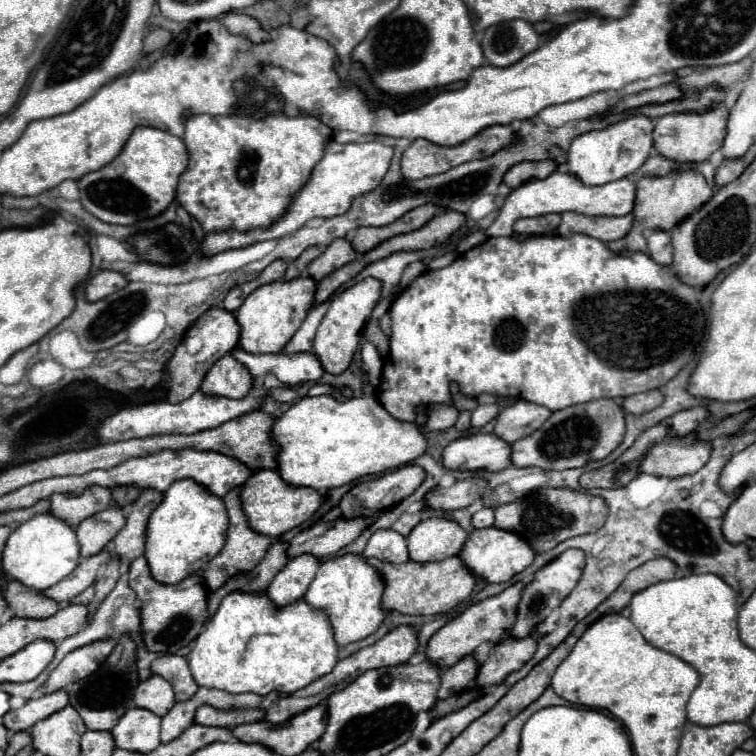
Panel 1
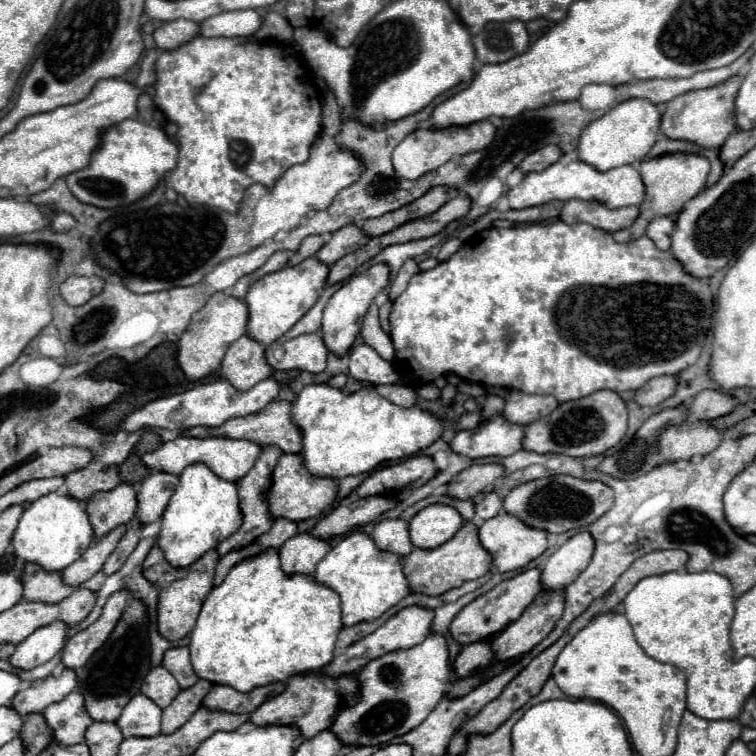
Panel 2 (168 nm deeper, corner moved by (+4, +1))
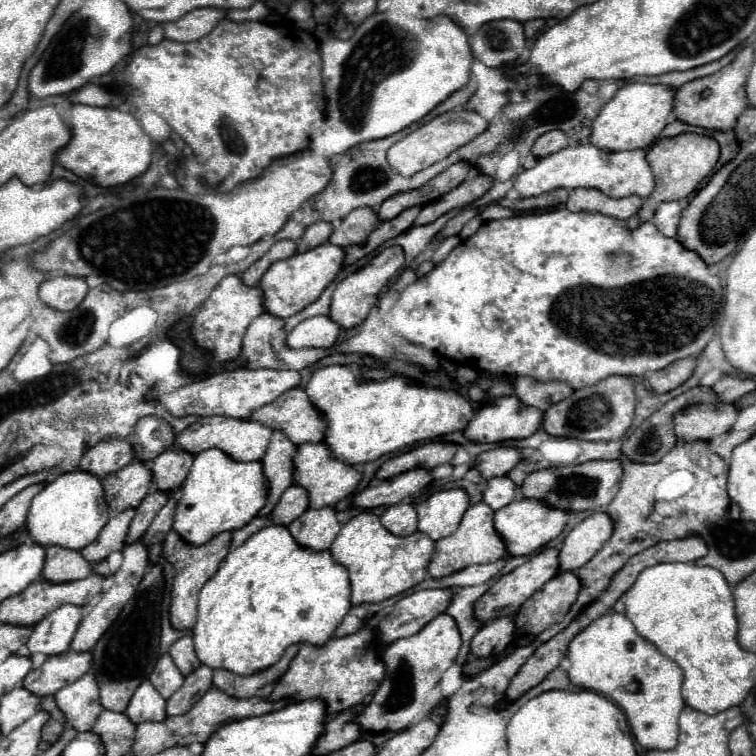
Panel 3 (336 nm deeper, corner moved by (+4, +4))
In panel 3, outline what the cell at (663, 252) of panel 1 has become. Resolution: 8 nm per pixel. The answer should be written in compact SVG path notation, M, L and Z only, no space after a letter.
M671 201L671 203L661 203L655 217L653 217L653 225L659 229L661 235L665 237L675 237L677 235L677 223L681 217L681 205Z

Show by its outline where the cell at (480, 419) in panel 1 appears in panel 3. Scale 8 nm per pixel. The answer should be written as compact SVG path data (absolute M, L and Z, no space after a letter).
M333 365L315 371L305 385L309 401L327 421L323 443L337 461L347 465L363 465L381 455L403 451L419 441L431 441L463 431L473 419L471 403L455 391L417 387L405 377L391 377L381 383L361 383L357 377L359 365Z

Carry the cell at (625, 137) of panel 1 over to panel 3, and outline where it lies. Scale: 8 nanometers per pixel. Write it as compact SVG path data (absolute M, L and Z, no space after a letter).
M627 83L615 93L615 97L599 111L599 115L591 123L589 143L601 151L647 149L655 143L655 137L659 137L663 127L669 123L671 109L673 91L669 87L649 83Z

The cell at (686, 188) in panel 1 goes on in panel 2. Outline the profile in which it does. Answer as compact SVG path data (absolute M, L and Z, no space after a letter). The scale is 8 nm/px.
M683 152L683 154L665 154L665 156L641 160L639 162L639 172L641 172L641 178L643 178L645 188L647 188L645 200L639 206L641 214L639 214L639 218L629 228L617 230L613 234L613 238L617 242L629 242L629 240L641 238L645 234L645 228L647 228L647 224L651 222L653 216L677 214L683 208L685 202L689 202L693 196L697 196L705 188L709 168L711 168L711 164L709 164L709 160L705 156L689 154L689 152Z

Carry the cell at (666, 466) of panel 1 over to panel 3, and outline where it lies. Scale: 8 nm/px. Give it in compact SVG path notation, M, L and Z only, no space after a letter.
M701 403L701 405L691 405L689 409L683 409L675 415L673 425L675 425L675 435L677 439L685 443L693 441L711 441L713 437L719 437L727 433L737 419L737 409L733 405L717 403Z

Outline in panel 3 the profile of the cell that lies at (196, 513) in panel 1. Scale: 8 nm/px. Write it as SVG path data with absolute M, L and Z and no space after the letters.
M207 449L195 455L191 471L181 487L181 499L173 517L173 531L189 545L205 545L223 531L245 527L265 505L265 481L261 481L261 463L237 463L219 449Z

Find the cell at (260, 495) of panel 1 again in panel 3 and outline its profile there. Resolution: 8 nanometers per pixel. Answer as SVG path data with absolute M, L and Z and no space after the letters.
M305 443L297 447L297 453L293 457L293 485L299 485L307 491L309 509L335 505L337 501L351 495L359 481L361 481L361 473L353 465L345 465L333 459L323 443Z

